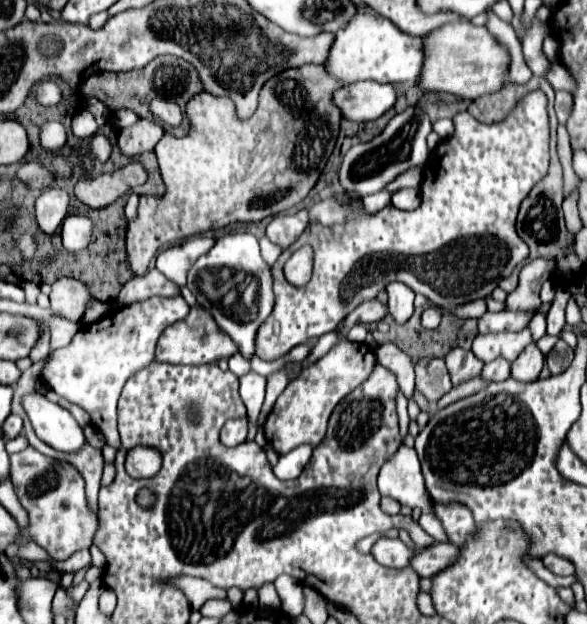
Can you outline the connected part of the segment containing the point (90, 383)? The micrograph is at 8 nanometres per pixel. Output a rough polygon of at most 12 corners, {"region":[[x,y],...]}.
{"region":[[179,295],[79,329],[43,379],[119,447],[117,399],[155,359]]}

